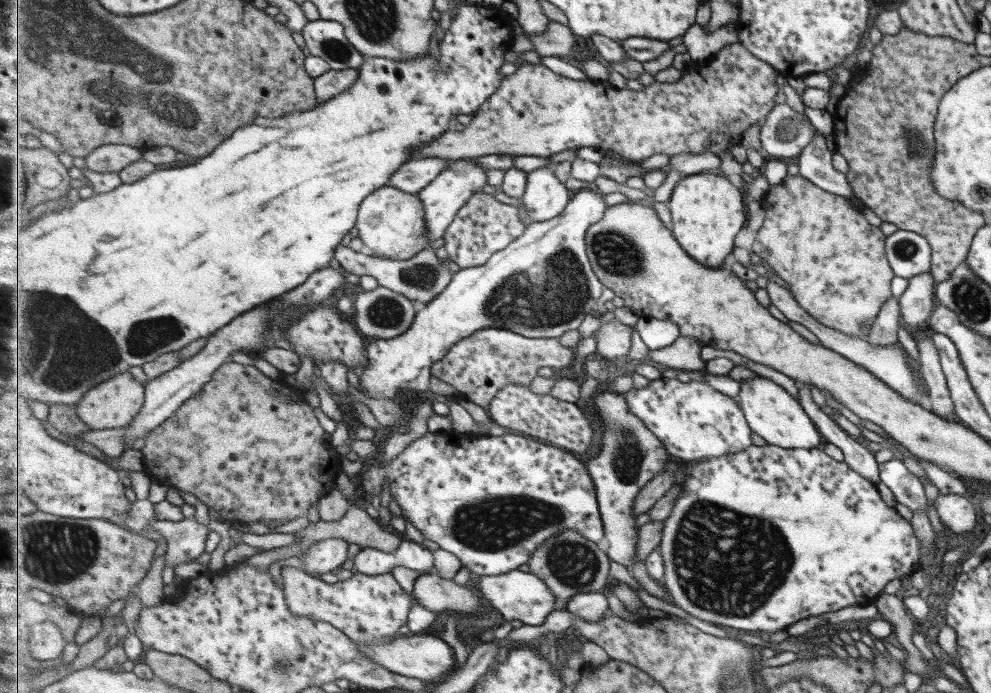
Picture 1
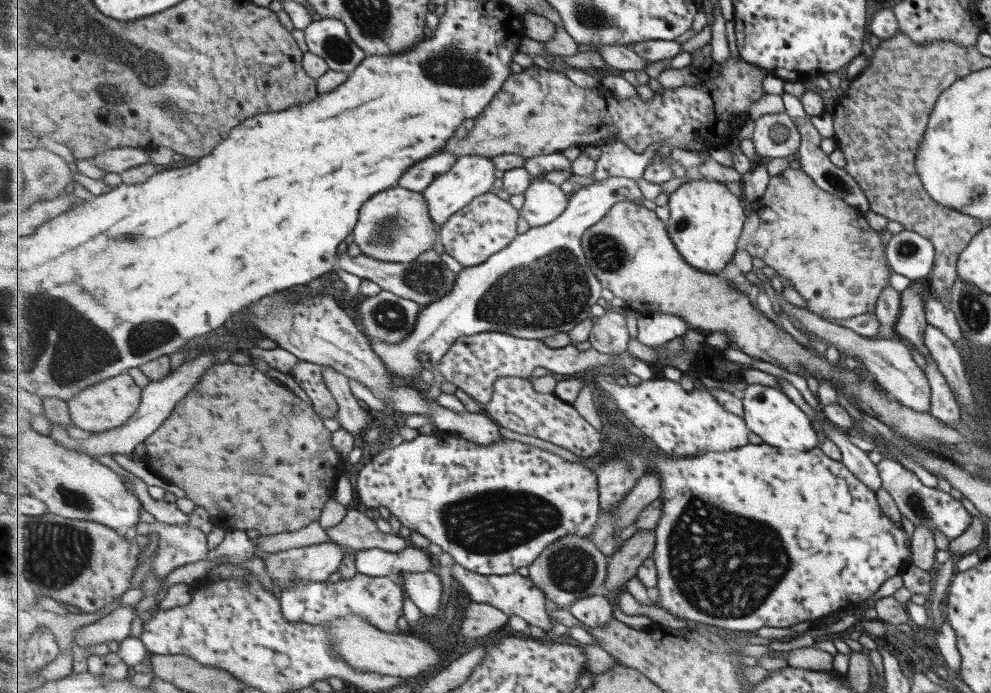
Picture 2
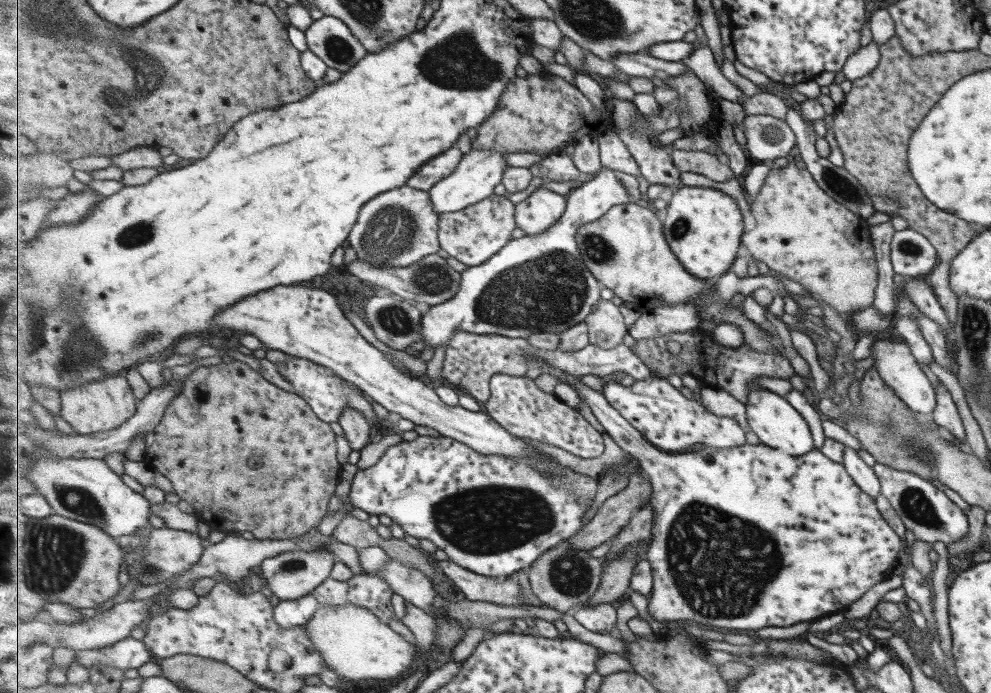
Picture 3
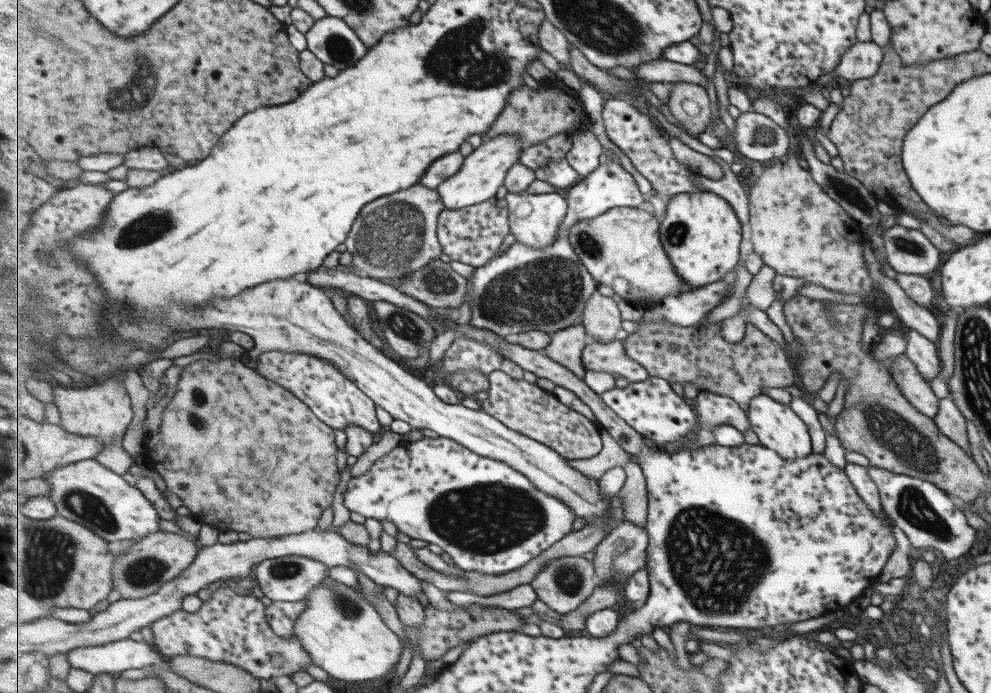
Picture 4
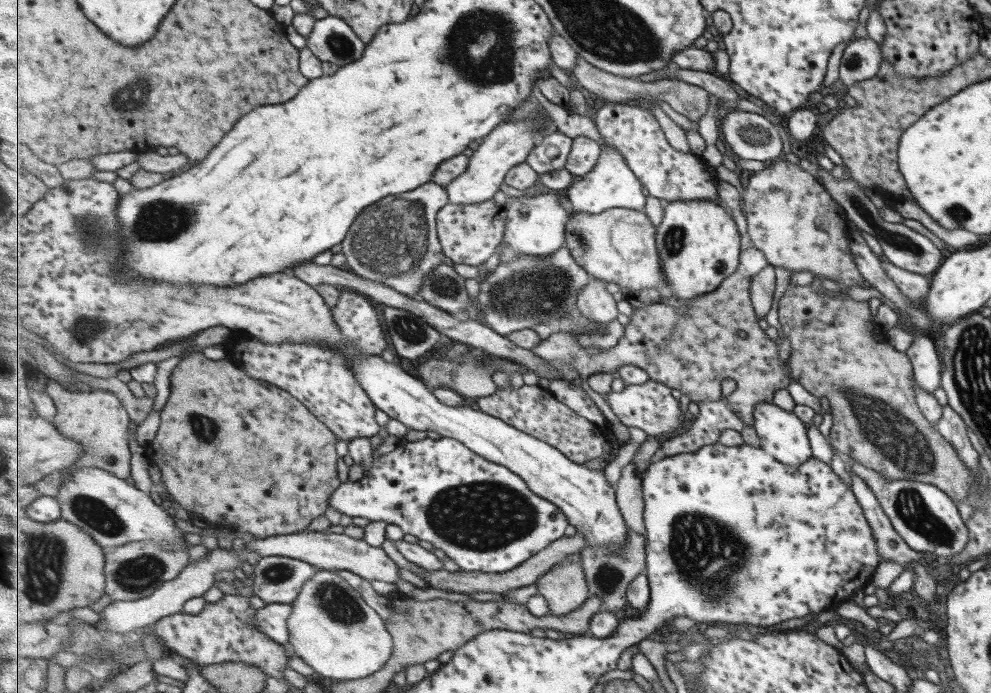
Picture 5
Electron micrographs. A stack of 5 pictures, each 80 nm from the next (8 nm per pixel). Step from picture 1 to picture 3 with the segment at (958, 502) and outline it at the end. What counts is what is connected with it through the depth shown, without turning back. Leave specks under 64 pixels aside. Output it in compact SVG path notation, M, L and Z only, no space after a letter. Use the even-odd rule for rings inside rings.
M875 463L872 469L880 484L880 494L887 498L904 528L910 530L915 539L930 545L939 541L947 548L949 544L966 536L965 511L957 507L943 491L937 489L932 483L912 472L895 470L881 463Z

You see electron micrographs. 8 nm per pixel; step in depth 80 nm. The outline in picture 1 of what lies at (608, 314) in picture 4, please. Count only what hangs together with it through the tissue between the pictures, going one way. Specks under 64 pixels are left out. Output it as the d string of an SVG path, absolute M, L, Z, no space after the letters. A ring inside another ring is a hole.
M607 316L606 323L599 328L595 336L597 336L596 352L600 359L606 362L616 358L620 361L631 350L633 327Z

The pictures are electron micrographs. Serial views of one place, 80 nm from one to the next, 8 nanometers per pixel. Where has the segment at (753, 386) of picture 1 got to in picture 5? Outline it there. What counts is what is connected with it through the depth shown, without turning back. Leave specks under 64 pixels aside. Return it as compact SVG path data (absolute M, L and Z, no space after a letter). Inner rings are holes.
M759 404L755 411L754 428L760 437L760 446L771 453L775 460L783 464L801 464L809 460L809 442L805 436L805 426L797 416L777 408L775 404Z

